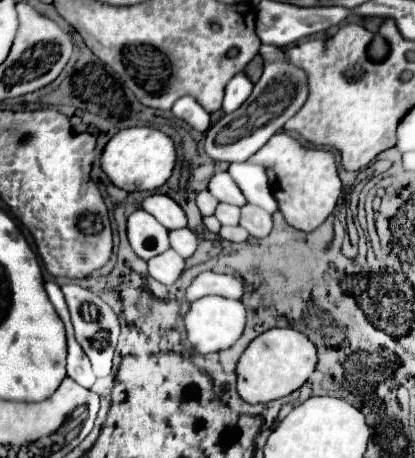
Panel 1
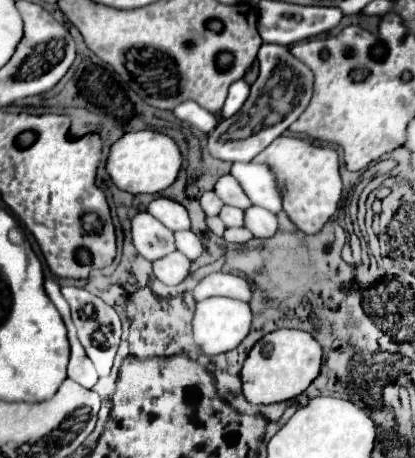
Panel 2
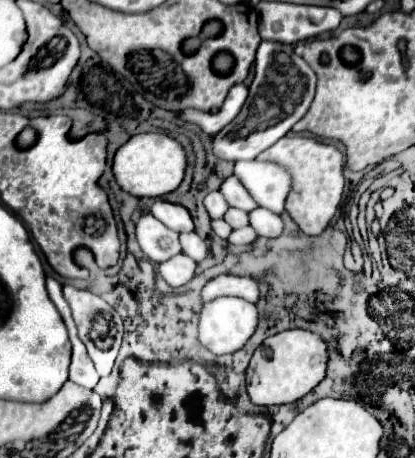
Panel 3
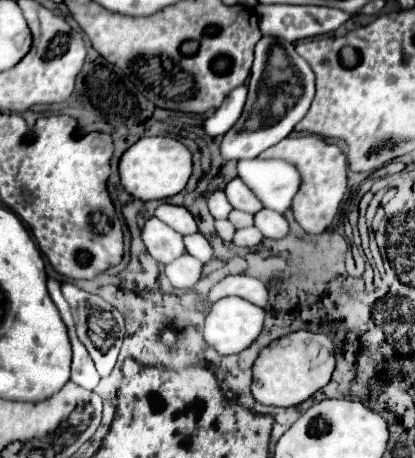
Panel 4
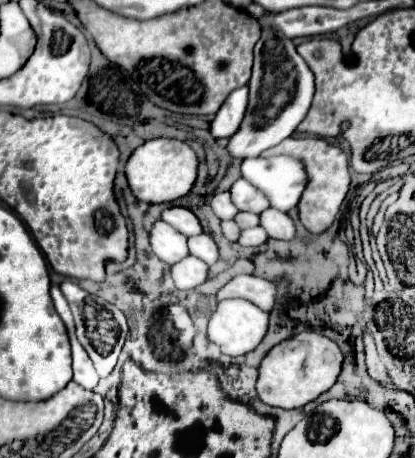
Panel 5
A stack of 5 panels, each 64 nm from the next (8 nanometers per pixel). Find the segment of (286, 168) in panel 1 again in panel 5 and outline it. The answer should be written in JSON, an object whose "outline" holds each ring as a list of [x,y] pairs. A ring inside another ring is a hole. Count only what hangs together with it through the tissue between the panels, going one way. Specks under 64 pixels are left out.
{"outline":[[[288,138],[284,142],[280,142],[278,146],[266,150],[262,156],[276,156],[276,154],[288,154],[294,158],[300,158],[306,166],[308,172],[308,186],[302,194],[302,200],[298,204],[298,212],[300,212],[300,222],[306,226],[308,232],[312,234],[320,234],[324,232],[336,218],[340,204],[344,202],[348,190],[350,190],[350,172],[348,172],[348,156],[320,140],[320,138]]]}

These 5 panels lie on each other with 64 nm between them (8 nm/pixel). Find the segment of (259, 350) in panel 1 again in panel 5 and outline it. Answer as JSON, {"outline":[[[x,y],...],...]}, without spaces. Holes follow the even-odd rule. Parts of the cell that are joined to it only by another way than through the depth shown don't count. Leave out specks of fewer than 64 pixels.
{"outline":[[[304,330],[288,340],[284,344],[274,346],[268,356],[260,364],[260,376],[258,376],[258,398],[276,408],[302,408],[308,402],[316,400],[320,394],[330,390],[342,370],[344,354],[340,352],[336,342],[330,342],[330,338],[314,332],[314,330]]]}

